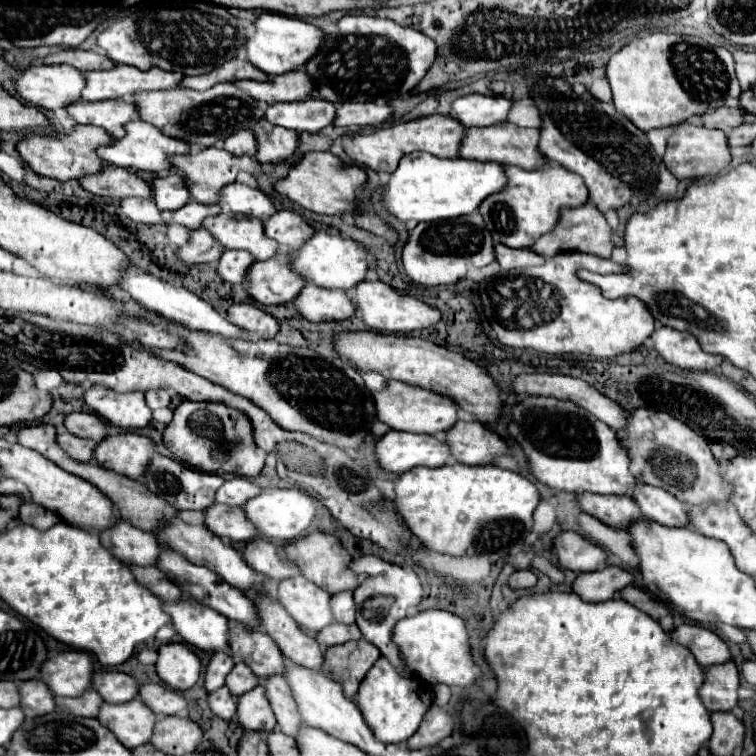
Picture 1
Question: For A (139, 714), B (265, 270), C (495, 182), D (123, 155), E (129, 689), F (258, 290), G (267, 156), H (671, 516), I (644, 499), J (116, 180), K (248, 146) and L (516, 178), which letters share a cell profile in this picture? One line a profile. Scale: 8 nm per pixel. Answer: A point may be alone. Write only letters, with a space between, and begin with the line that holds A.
A
B F
C
D
E
G
H I
J
K
L

